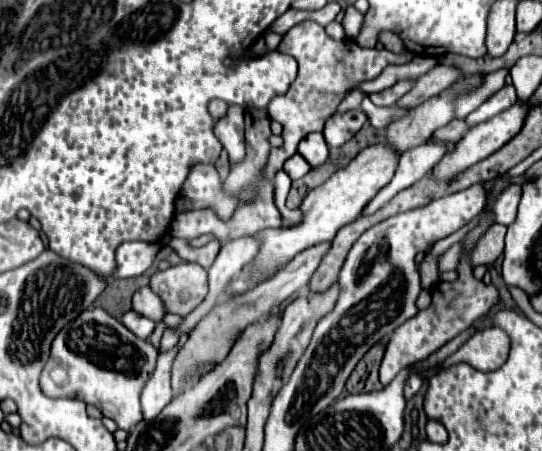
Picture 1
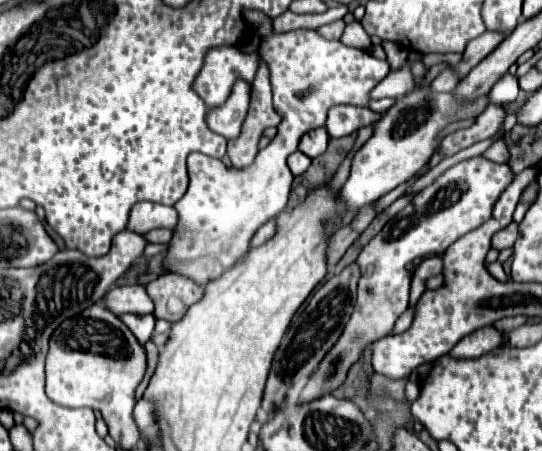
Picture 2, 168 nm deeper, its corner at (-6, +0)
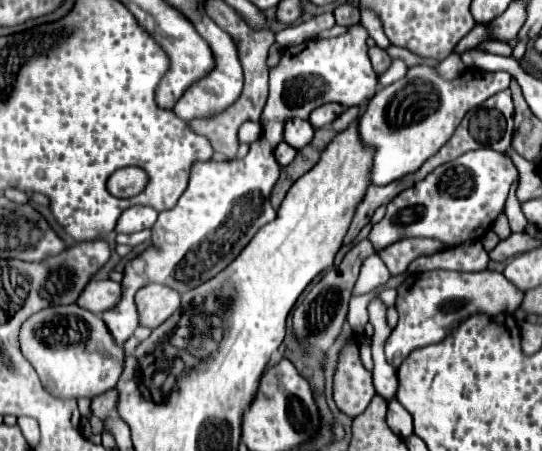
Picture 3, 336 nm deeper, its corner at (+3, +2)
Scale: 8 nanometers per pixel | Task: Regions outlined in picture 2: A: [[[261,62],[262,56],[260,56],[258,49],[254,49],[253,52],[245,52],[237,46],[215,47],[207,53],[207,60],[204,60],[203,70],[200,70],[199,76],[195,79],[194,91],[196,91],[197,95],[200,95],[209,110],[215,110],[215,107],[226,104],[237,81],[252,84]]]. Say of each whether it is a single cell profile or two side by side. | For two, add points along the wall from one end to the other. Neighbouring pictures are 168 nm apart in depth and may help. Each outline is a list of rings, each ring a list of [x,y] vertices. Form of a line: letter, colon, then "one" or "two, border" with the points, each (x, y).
A: one

